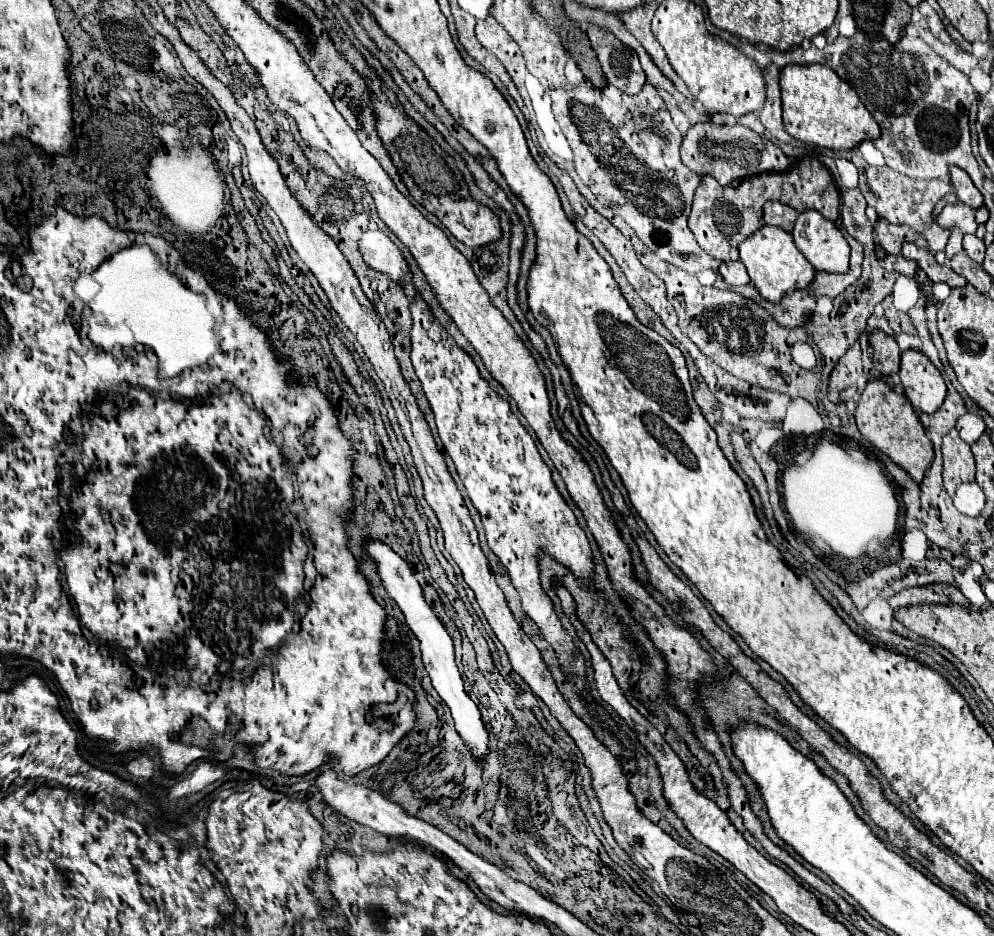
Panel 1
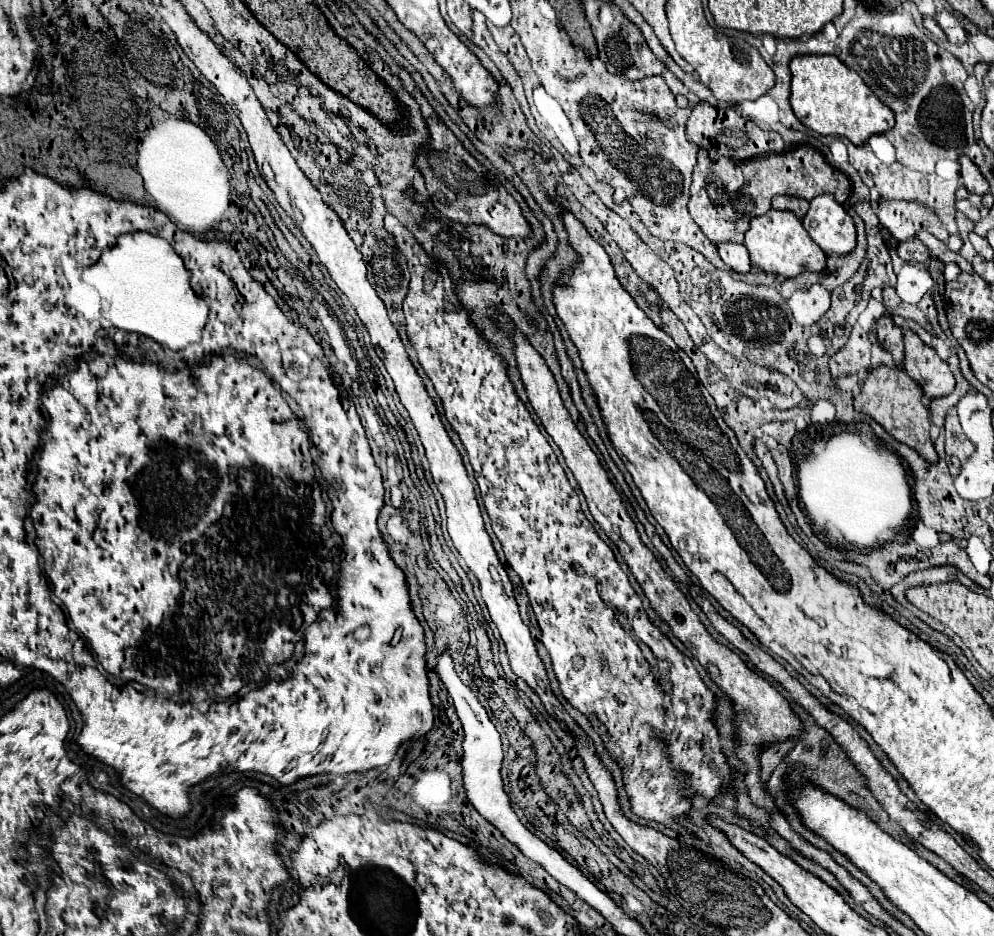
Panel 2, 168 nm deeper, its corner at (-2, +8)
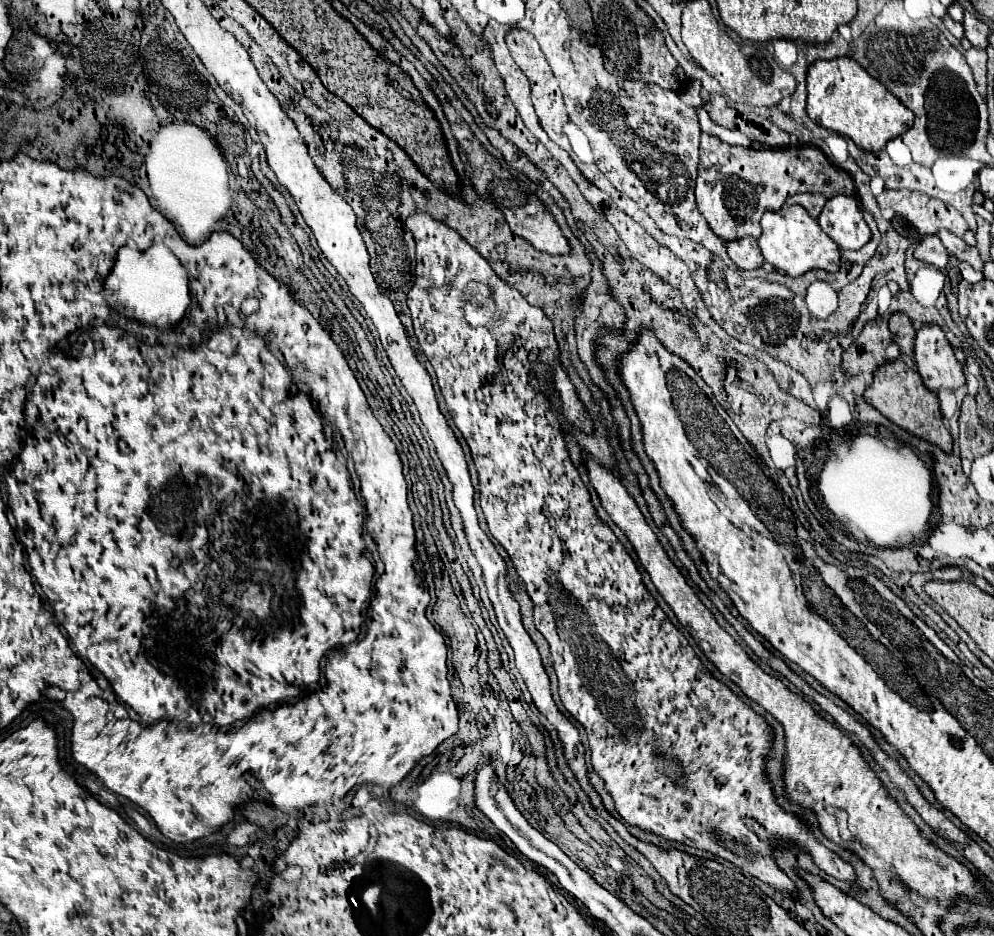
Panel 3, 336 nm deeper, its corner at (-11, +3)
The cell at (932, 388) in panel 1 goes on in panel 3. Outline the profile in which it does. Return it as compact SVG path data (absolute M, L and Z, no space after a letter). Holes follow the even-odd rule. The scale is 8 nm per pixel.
M923 325L915 339L915 363L927 389L959 389L965 385L965 373L955 359L945 333L937 325Z

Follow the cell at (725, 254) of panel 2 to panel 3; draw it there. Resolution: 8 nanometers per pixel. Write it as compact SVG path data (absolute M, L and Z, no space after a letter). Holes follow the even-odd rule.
M745 237L739 241L729 241L727 253L739 269L759 269L763 265L763 257L757 247L757 241L751 237Z

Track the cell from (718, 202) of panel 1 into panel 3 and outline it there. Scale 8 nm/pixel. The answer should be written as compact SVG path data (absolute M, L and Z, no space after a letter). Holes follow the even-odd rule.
M701 135L701 165L695 187L697 207L707 219L711 231L723 241L743 237L757 239L763 213L777 211L785 199L797 193L821 193L831 199L835 195L855 195L853 179L847 171L831 163L825 153L811 145L787 149L745 149L723 143L719 137Z

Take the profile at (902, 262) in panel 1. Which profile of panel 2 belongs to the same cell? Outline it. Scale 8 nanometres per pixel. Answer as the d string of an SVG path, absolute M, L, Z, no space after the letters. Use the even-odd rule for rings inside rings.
M918 238L900 242L896 252L906 252L906 254L898 254L906 262L926 262L930 258L930 250Z

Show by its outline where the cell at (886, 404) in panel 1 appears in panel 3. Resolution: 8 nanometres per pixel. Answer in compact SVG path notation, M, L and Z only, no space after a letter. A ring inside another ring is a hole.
M903 359L889 361L875 371L873 383L865 389L865 401L869 405L873 405L881 415L885 415L891 423L901 427L903 431L937 445L945 453L951 453L953 439L951 439L947 427L943 425L941 409L937 403L937 393L929 391L923 383L921 375L915 369L911 369Z

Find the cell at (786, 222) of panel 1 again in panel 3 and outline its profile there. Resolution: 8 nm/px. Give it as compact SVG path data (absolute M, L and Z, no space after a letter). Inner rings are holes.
M801 193L801 195L789 197L787 205L801 205L813 219L817 219L825 205L825 197L819 193Z

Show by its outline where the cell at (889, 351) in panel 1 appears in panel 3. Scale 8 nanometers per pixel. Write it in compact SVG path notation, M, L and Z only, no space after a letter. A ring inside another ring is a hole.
M893 313L889 319L889 331L893 341L899 345L901 353L907 357L913 357L913 341L915 341L915 329L905 313Z

